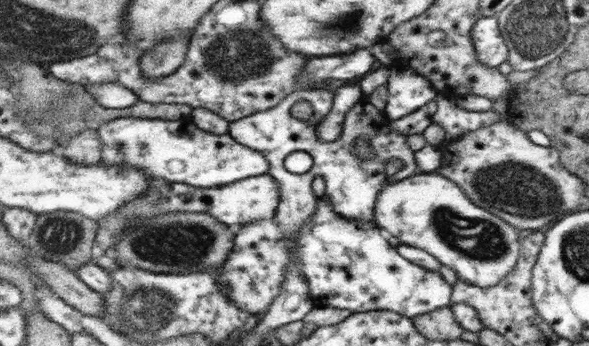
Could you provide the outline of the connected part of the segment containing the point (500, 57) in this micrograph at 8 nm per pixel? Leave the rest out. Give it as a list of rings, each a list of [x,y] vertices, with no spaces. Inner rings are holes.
[[[497,16],[480,17],[472,30],[472,38],[475,39],[480,61],[485,66],[501,66],[509,60],[511,45],[507,36],[501,34]]]

